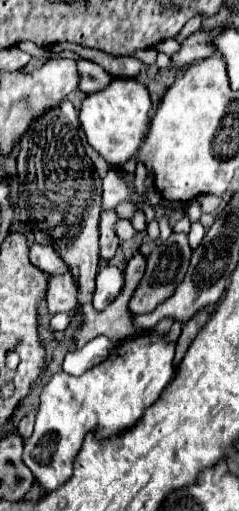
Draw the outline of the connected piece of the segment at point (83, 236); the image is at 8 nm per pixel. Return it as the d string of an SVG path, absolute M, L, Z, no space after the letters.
M64 102L58 110L50 110L24 134L18 144L18 174L16 174L16 218L30 224L30 230L40 244L52 246L60 258L68 264L80 292L78 310L82 324L74 334L76 348L82 348L92 338L104 334L110 342L124 342L140 330L132 324L132 316L98 314L90 306L92 282L96 280L99 256L98 224L102 212L102 180L94 178L94 168L80 142L80 124L72 128Z

